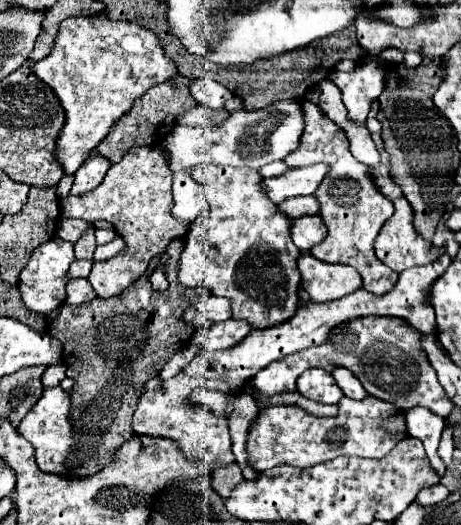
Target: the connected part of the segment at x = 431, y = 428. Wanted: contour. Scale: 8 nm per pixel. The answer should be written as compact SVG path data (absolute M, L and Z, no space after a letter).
M413 408L413 410L405 410L405 420L409 426L409 436L417 438L423 442L425 452L431 460L431 466L437 470L439 478L445 474L445 464L441 462L441 458L437 456L437 444L445 426L445 420L425 408Z

